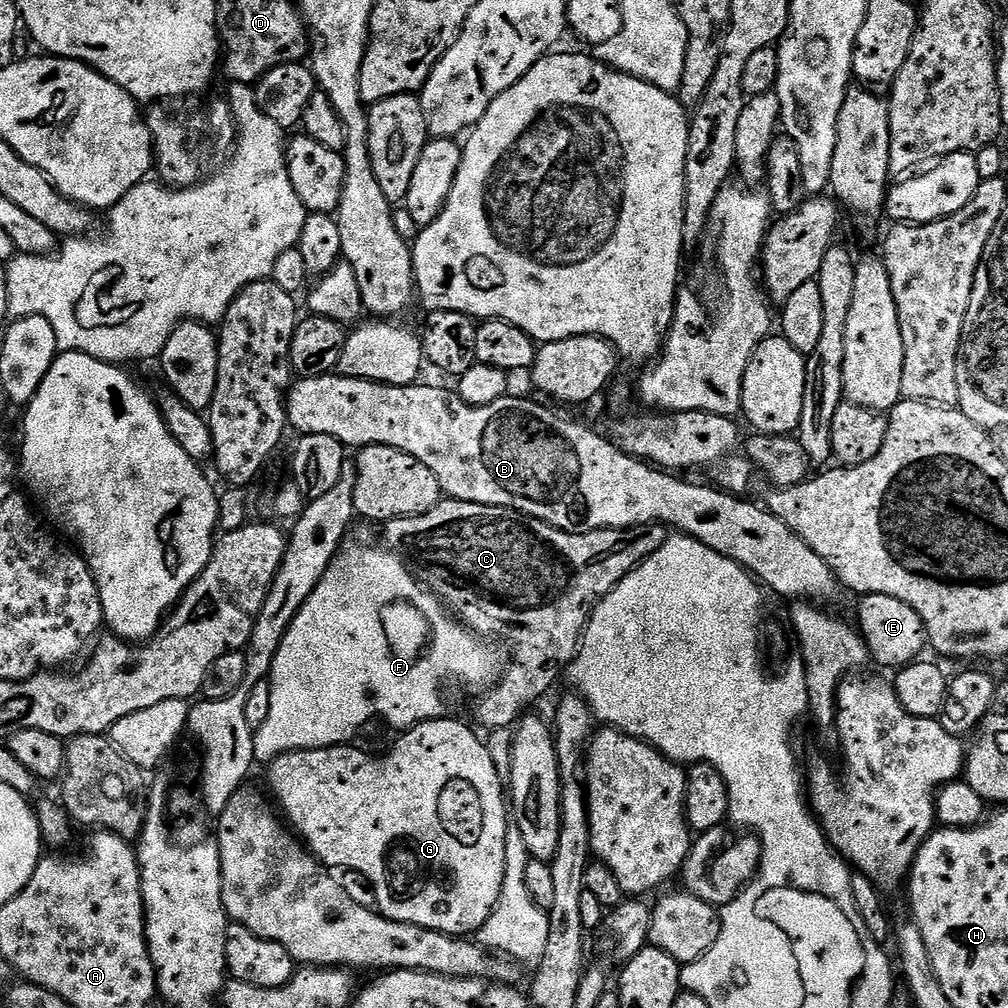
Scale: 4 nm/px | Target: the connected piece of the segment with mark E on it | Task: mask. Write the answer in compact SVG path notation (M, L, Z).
M873 592L861 595L859 600L855 623L858 625L860 635L868 644L869 657L875 663L877 660L884 668L899 670L925 655L929 647L926 626L922 618L918 618L918 610L914 610L914 606L906 606L906 602L898 602L898 598L890 598L890 594Z

